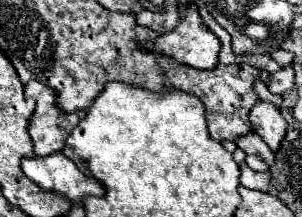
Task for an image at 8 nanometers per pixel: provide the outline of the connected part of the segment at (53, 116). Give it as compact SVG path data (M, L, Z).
M29 81L25 85L25 95L37 101L35 113L29 123L29 135L35 145L35 155L51 155L65 147L67 135L85 117L85 111L65 113L57 107L55 91L39 81Z

